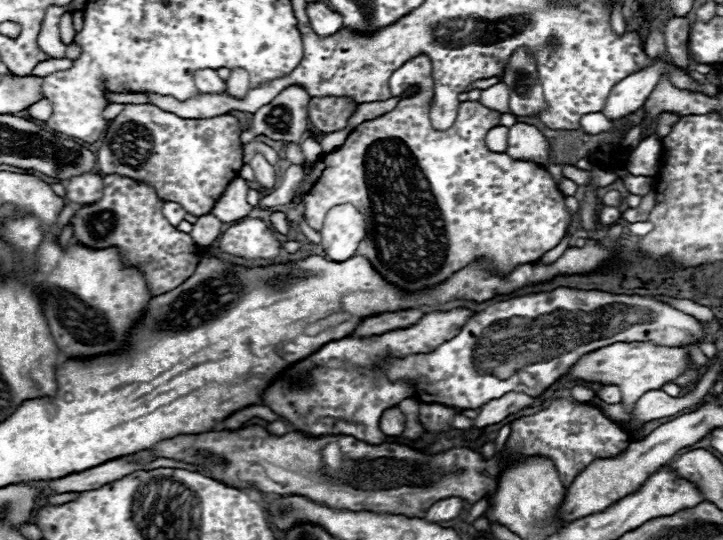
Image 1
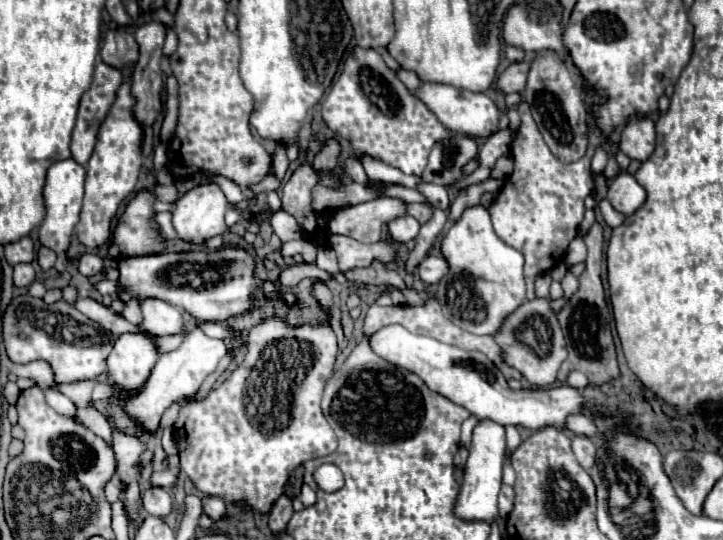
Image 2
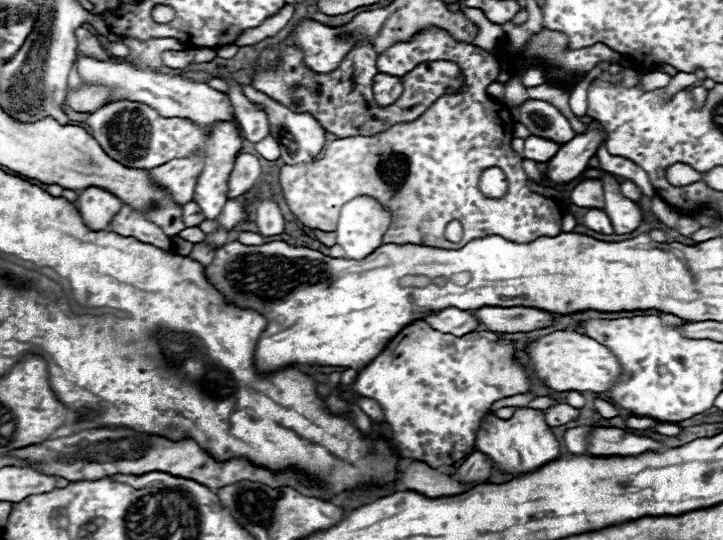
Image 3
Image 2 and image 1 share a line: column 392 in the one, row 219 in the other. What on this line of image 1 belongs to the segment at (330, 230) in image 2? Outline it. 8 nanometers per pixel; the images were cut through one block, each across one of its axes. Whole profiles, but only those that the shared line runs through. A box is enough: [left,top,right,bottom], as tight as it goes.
[190,214,224,248]

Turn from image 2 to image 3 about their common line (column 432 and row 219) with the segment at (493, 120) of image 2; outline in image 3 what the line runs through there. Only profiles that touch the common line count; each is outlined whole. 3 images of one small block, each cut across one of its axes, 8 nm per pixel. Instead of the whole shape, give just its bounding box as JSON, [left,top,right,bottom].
[78,186,122,230]

